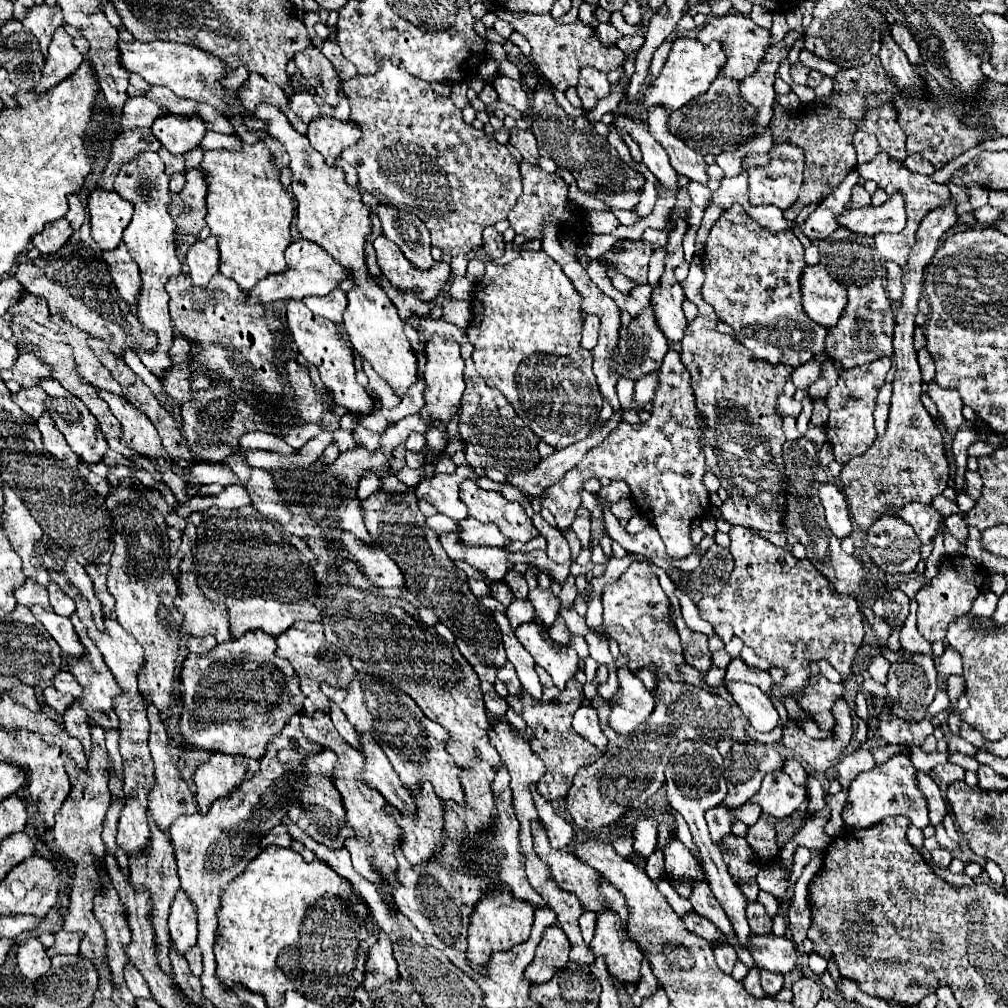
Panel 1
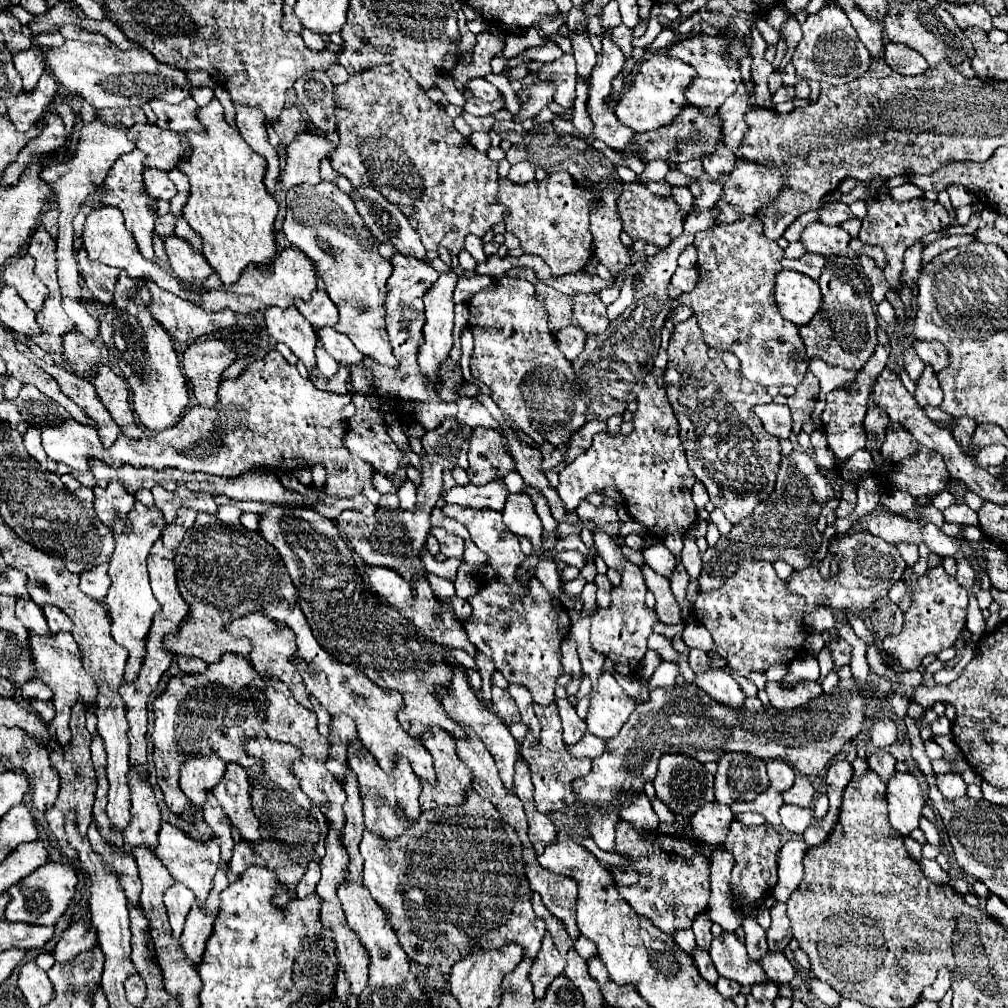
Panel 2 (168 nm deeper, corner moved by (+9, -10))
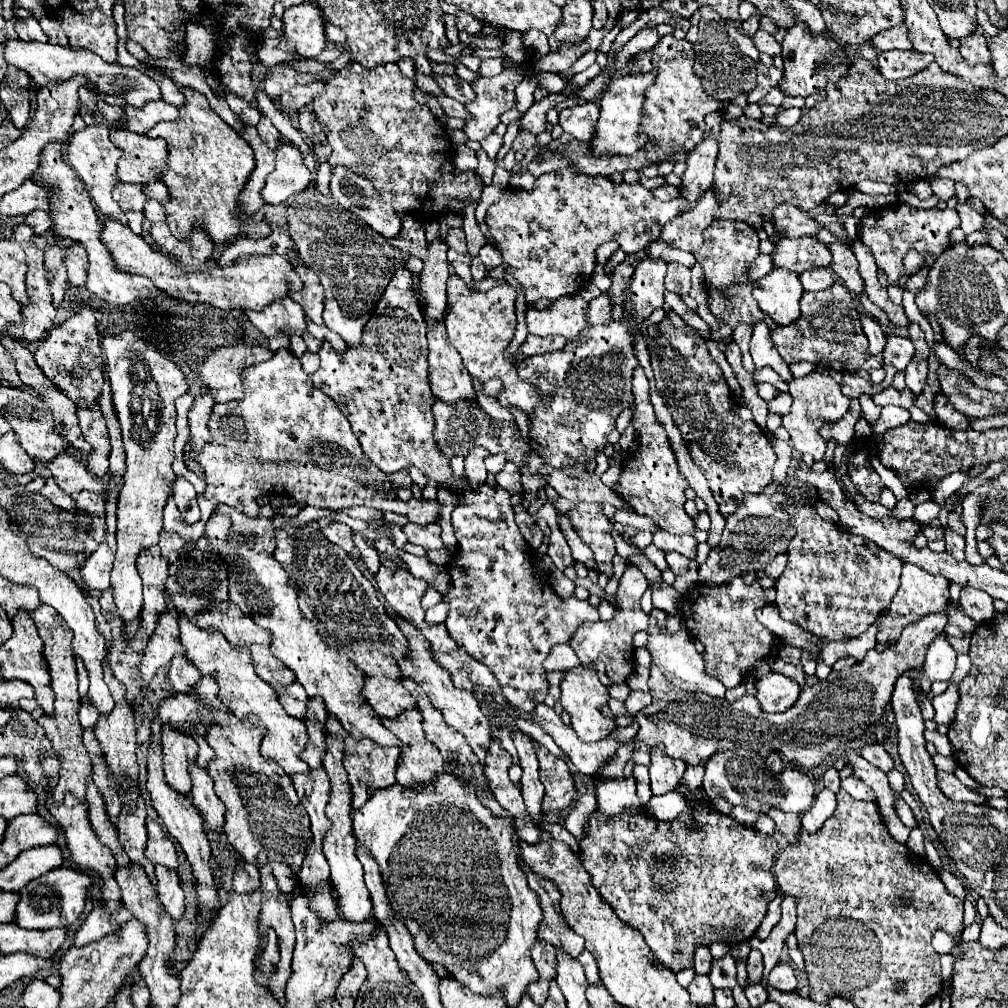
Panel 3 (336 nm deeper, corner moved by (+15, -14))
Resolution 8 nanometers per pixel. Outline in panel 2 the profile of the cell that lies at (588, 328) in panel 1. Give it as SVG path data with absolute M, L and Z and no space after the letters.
M566 326L566 328L562 328L562 330L556 332L556 340L558 340L560 350L566 356L566 360L572 362L582 352L582 348L586 344L586 334L582 332L582 328Z

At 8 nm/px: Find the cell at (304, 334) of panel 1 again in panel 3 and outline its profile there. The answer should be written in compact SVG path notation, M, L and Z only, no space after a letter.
M288 296L280 298L280 300L274 300L272 304L268 304L260 312L246 310L244 314L268 338L274 336L278 330L288 332L288 334L294 334L294 332L304 334L304 330L306 330L306 314L302 310L302 306L296 304Z

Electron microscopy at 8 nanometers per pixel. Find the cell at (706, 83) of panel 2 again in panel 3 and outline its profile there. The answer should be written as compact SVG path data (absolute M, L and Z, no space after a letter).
M672 34L662 36L652 50L636 54L628 64L628 74L640 72L654 72L656 80L654 86L648 88L644 100L644 124L640 126L642 132L648 136L648 144L644 144L648 160L662 162L664 156L672 152L686 152L690 154L692 148L702 140L704 134L704 116L710 112L720 112L728 106L728 102L720 102L710 98L702 90L700 78L694 74L694 50L692 44L684 38L678 40Z

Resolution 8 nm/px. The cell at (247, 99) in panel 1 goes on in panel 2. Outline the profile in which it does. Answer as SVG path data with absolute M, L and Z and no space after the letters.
M236 104L234 108L236 108L236 126L238 126L242 138L252 146L252 150L256 150L268 162L264 184L266 184L268 192L274 192L276 178L280 174L280 164L278 164L278 152L268 144L266 116L258 106Z

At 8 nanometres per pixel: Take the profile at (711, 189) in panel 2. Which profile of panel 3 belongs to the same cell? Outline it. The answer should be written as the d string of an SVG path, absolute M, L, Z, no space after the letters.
M572 168L554 170L536 180L534 190L506 190L502 198L488 208L486 224L490 228L492 238L496 240L496 248L506 262L508 272L520 282L526 294L526 302L534 304L540 298L558 300L560 296L574 294L582 288L586 280L590 280L596 266L596 248L608 240L618 240L620 248L626 254L634 254L642 250L648 242L658 240L660 230L666 222L678 216L684 208L684 200L662 202L652 196L640 184L612 184L608 176L586 176L578 174Z

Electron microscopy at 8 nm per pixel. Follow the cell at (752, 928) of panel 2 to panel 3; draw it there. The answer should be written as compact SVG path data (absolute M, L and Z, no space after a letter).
M758 950L750 952L746 968L748 968L748 982L758 984L762 980L762 954Z

